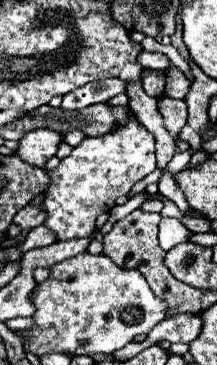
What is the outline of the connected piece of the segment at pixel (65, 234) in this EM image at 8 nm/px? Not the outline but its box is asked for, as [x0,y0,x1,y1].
[44,112,156,240]

